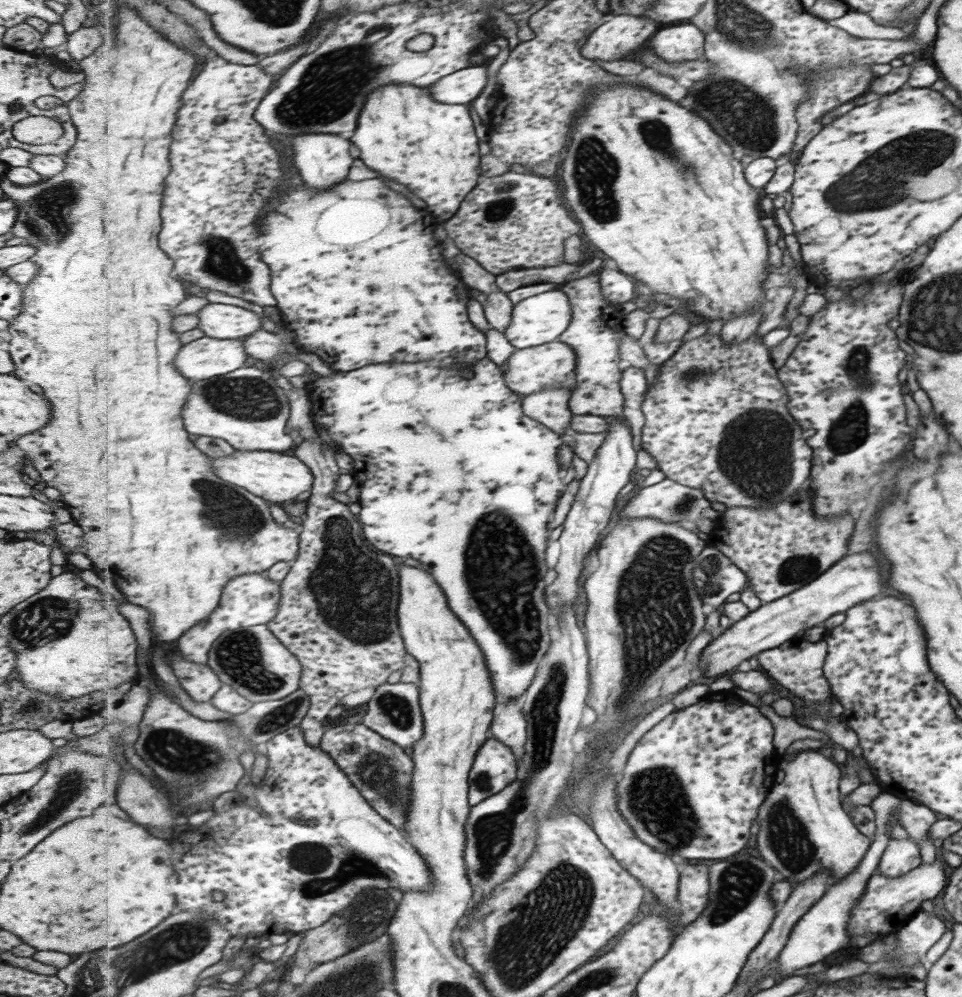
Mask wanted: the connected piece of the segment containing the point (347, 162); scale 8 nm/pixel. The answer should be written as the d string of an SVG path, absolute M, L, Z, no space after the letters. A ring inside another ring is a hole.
M335 133L301 134L291 136L295 144L295 166L302 180L307 180L311 188L323 190L331 188L349 176L349 168L353 166L353 158L349 154L349 142Z

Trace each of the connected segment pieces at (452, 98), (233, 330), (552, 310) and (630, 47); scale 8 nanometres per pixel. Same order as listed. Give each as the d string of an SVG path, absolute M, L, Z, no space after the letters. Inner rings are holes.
M479 61L469 68L454 72L431 85L435 100L445 104L467 105L481 96L489 84L489 70L485 61Z
M209 303L197 312L201 322L198 326L207 336L227 340L244 339L261 330L263 322L257 312L241 306Z
M557 289L519 301L514 306L512 323L505 334L513 349L538 347L557 341L569 328L573 317L574 310L569 295L561 289Z
M611 15L588 36L580 51L585 58L594 61L621 60L639 50L660 27L659 22L645 15Z

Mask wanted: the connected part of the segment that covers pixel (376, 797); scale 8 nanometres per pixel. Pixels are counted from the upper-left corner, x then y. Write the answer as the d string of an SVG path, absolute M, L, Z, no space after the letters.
M347 721L345 726L327 728L320 747L337 761L351 782L374 805L375 810L405 833L408 810L412 802L413 757L409 756L402 746L387 740L365 723L361 730L361 726L350 721Z

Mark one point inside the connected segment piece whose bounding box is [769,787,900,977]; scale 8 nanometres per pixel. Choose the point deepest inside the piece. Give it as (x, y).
(821, 931)

